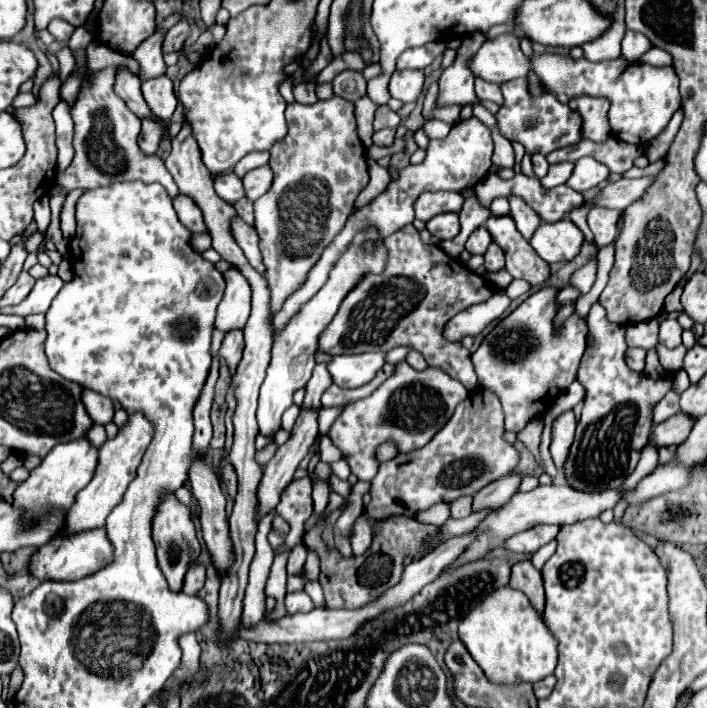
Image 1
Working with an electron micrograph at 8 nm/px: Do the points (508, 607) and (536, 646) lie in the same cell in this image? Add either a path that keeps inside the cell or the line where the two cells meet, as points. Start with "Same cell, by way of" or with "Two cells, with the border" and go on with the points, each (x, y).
Same cell, by way of (523, 630)

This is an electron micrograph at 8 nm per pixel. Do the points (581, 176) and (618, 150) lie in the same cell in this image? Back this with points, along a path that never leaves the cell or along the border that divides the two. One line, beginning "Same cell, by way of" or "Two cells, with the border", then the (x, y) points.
Two cells, with the border (575, 164), (581, 158), (593, 157), (596, 161), (609, 167), (611, 173)

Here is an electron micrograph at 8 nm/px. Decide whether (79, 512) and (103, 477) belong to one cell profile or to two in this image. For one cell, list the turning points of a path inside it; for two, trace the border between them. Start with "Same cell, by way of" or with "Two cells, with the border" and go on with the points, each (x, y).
Same cell, by way of (86, 498)

